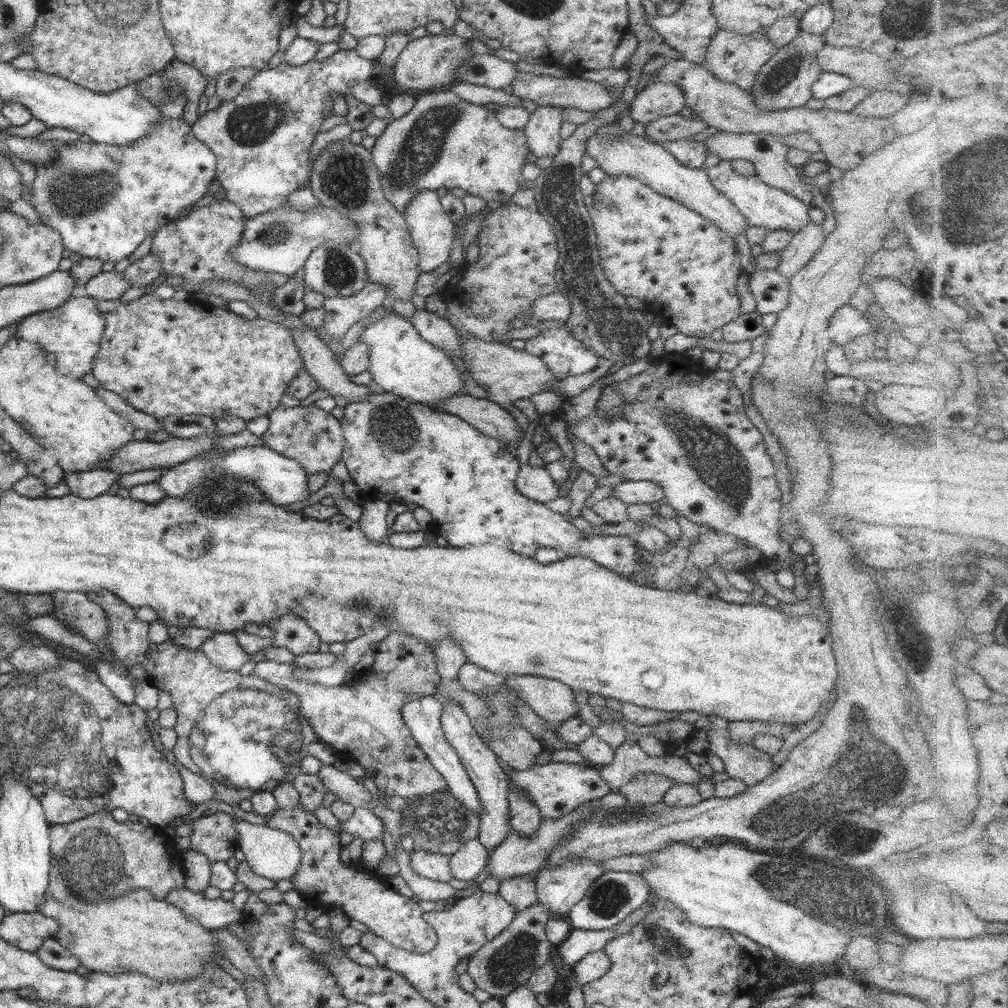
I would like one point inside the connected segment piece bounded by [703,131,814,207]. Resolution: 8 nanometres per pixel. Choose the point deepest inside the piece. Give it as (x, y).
(768, 153)

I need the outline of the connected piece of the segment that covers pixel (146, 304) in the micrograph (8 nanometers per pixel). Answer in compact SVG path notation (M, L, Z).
M153 293L144 294L135 301L122 302L116 300L96 300L96 306L100 314L104 316L106 329L102 333L102 343L100 349L92 361L92 374L98 379L100 386L114 393L118 393L122 399L126 399L136 410L155 416L163 420L170 415L178 418L180 415L202 415L212 419L224 418L226 415L242 417L245 421L252 420L258 416L269 415L275 408L280 406L280 400L286 393L288 384L292 378L296 378L298 370L305 368L303 358L300 356L298 346L294 342L293 329L288 328L282 323L275 323L262 318L249 320L235 314L228 309L216 308L208 302L192 301L189 298L185 300L162 299L154 296Z

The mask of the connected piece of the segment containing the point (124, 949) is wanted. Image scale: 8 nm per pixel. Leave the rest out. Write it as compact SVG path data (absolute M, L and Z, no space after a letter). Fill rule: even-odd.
M56 856L50 860L49 875L46 900L40 912L60 924L59 932L51 938L74 954L80 965L90 972L108 975L138 972L160 982L178 982L199 978L205 965L220 967L223 947L211 931L186 917L180 908L165 900L156 900L150 891L128 890L108 902L88 904L66 886Z

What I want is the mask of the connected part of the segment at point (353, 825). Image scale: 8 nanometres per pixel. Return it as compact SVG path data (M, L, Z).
M356 807L355 810L346 821L340 821L341 832L348 832L364 841L382 840L385 829L382 819L370 809Z

